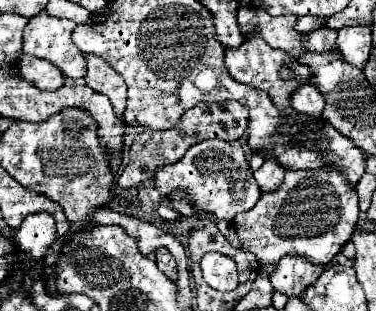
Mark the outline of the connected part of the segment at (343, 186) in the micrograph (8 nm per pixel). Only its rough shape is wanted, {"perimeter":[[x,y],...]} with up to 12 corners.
{"perimeter":[[337,166],[285,170],[231,228],[261,268],[329,264],[357,192]]}

